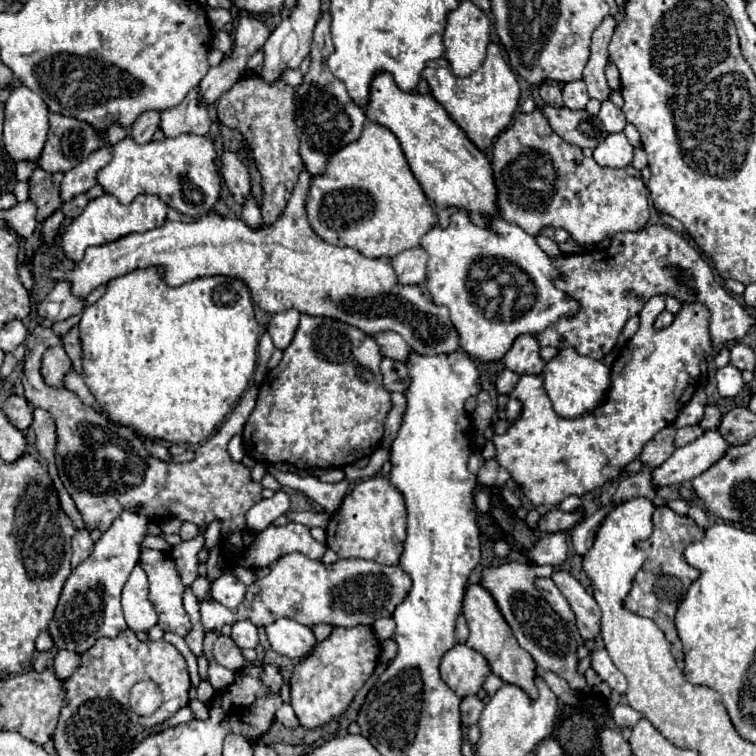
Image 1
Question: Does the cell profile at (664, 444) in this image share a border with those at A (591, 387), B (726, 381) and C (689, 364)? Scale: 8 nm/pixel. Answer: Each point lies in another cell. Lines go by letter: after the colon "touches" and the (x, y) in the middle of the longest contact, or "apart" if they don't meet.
A: apart
B: apart
C: touches (651, 439)

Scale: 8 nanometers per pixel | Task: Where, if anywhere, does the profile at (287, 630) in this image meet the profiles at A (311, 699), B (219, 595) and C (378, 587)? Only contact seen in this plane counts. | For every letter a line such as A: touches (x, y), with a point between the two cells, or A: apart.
A: touches (309, 654)
B: apart
C: touches (290, 618)

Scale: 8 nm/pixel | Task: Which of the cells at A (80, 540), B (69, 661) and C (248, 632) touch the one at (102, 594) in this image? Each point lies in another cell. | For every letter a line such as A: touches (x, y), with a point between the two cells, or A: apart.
A: touches (86, 557)
B: touches (69, 651)
C: apart

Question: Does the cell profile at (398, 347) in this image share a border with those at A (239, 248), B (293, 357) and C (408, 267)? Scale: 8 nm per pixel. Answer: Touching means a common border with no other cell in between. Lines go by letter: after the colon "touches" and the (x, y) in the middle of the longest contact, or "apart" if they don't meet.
A: touches (399, 335)
B: touches (378, 346)
C: apart

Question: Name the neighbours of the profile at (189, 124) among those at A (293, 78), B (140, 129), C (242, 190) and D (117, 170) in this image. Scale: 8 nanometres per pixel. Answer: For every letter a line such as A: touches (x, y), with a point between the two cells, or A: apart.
A: apart
B: touches (159, 120)
C: apart
D: touches (187, 133)

